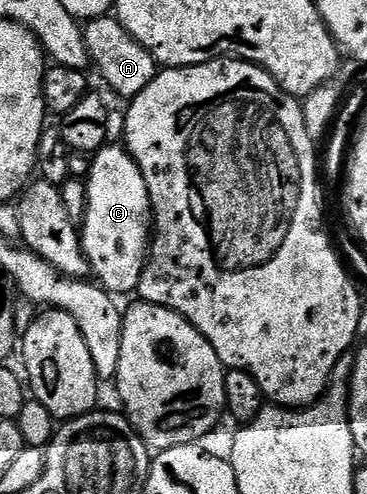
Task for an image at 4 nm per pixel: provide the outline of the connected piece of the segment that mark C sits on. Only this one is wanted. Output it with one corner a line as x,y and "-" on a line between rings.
107,143
91,157
91,173
85,178
87,186
87,214
81,224
81,240
87,262
91,265
94,280
108,293
134,294
139,288
143,268
147,266
147,255
153,236
153,214
149,191
137,163
119,143

